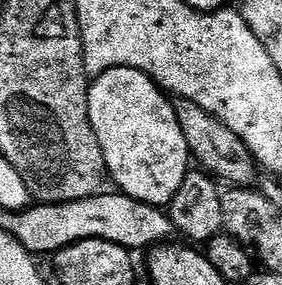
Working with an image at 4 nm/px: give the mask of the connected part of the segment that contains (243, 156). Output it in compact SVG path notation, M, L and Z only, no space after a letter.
M175 100L172 112L180 123L180 131L184 131L184 139L190 148L191 158L197 164L199 161L203 165L199 166L207 174L213 175L219 182L226 181L222 183L230 187L250 187L255 184L260 173L259 166L248 151L244 139L240 139L240 135L236 135L236 131L224 127L224 123L220 123L220 119L216 119L216 115L204 111L204 107L196 107L196 103L191 101Z

